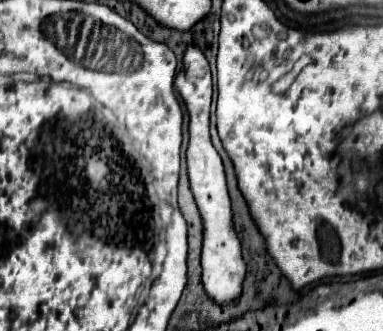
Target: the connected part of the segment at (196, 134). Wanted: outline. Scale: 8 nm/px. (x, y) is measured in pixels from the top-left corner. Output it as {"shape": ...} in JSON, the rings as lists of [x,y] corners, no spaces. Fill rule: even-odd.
{"shape":[[[188,46],[184,50],[182,60],[182,76],[176,76],[176,88],[186,104],[190,122],[188,122],[188,176],[190,176],[190,188],[196,198],[196,204],[200,208],[202,220],[204,220],[204,248],[202,248],[202,282],[210,298],[218,304],[234,302],[238,300],[242,292],[242,280],[246,276],[246,264],[242,260],[240,242],[232,228],[232,208],[230,208],[230,196],[226,188],[226,176],[222,158],[212,146],[210,140],[210,102],[212,102],[212,78],[210,78],[210,66],[204,54],[196,46]]]}

